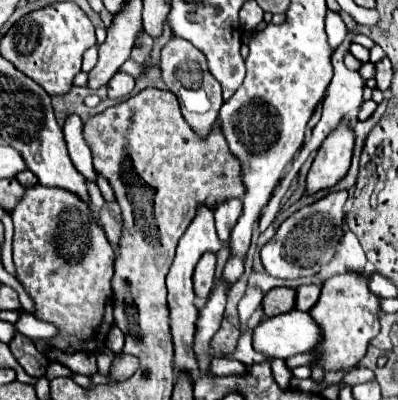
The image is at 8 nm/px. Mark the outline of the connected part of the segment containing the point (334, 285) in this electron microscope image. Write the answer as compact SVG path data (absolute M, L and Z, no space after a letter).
M352 272L336 274L322 286L322 296L308 312L314 322L320 326L322 340L312 350L314 360L310 366L320 366L324 372L338 372L338 370L352 370L358 362L366 356L368 342L378 334L380 324L380 298L368 290L368 278Z

